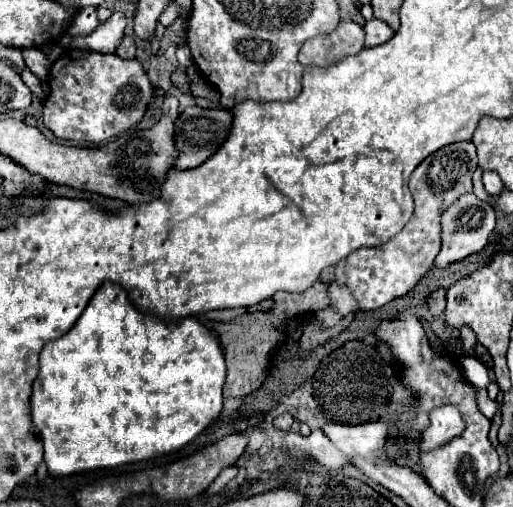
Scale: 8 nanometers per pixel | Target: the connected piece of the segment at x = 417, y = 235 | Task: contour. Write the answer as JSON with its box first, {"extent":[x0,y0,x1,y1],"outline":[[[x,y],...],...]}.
{"extent":[346,141,478,309],"outline":[[[458,141],[442,147],[440,151],[428,155],[410,175],[410,191],[414,197],[414,213],[400,233],[378,247],[356,249],[346,257],[346,277],[348,287],[362,309],[378,309],[378,301],[392,301],[392,289],[412,289],[432,267],[436,251],[440,251],[440,215],[444,207],[450,207],[460,195],[472,191],[472,173],[478,167],[476,149],[472,141]]]}

